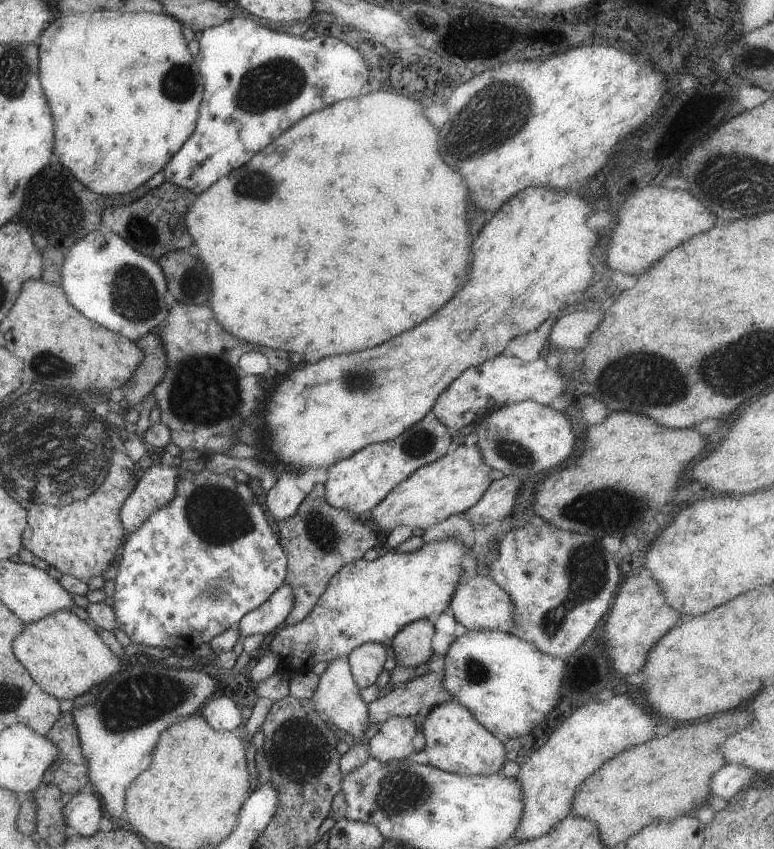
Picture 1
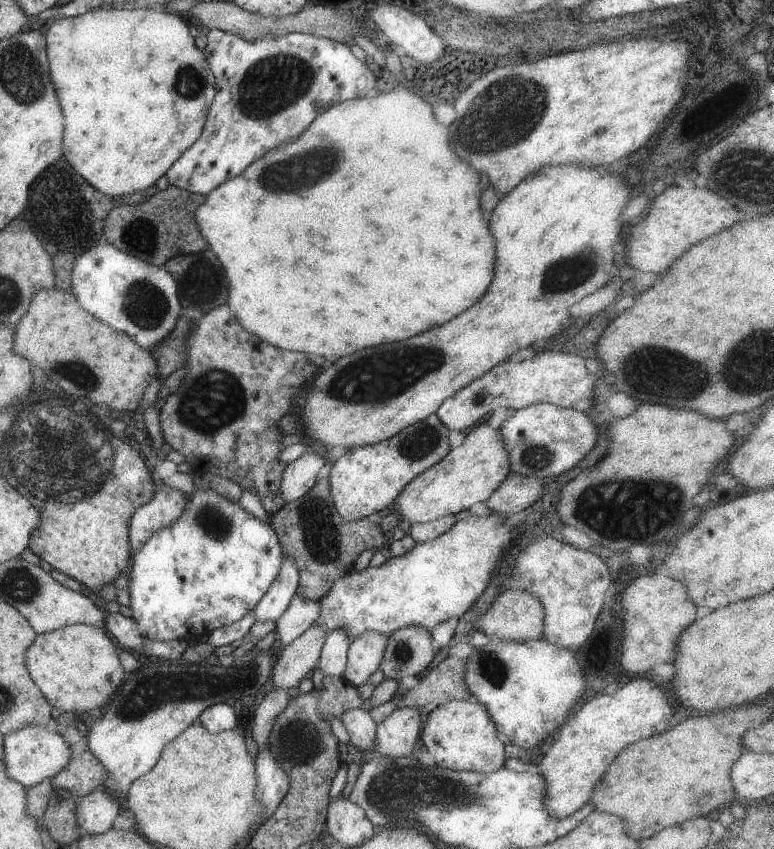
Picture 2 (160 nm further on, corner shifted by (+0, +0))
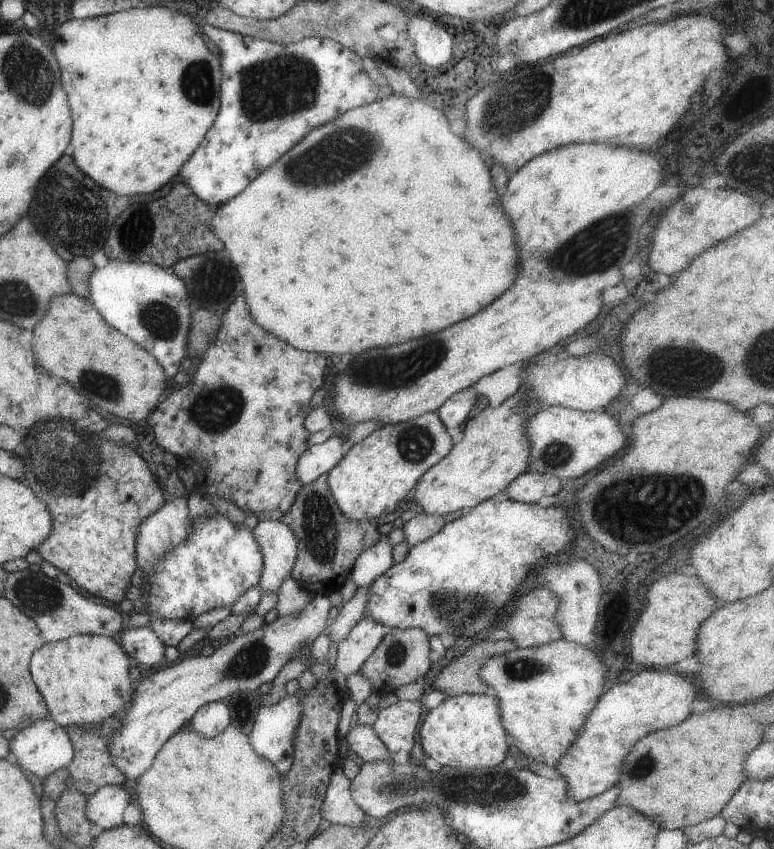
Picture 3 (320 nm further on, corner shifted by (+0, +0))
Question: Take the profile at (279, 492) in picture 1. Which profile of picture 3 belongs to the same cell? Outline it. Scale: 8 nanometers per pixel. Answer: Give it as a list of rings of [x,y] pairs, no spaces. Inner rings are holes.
[[[331,436],[325,442],[309,446],[299,456],[295,464],[295,478],[305,486],[317,480],[321,474],[327,473],[344,456],[345,440],[339,436]]]

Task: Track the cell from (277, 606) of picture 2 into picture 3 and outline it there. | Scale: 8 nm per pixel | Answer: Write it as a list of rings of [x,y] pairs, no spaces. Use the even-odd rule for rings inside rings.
[[[278,520],[259,521],[253,530],[255,542],[263,556],[259,580],[260,594],[275,594],[281,582],[289,577],[295,564],[296,541],[293,532]]]

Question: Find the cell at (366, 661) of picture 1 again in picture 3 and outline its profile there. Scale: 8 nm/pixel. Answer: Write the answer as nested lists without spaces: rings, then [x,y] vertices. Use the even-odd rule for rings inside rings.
[[[363,616],[337,644],[337,658],[329,670],[329,676],[333,678],[335,674],[343,674],[347,677],[358,672],[390,630],[379,622],[373,622],[369,616]]]

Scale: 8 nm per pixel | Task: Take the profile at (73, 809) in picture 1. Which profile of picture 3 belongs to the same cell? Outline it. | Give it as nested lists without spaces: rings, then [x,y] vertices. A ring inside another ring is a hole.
[[[105,785],[95,790],[85,804],[85,818],[102,830],[122,825],[122,815],[130,804],[130,796],[119,785]]]

